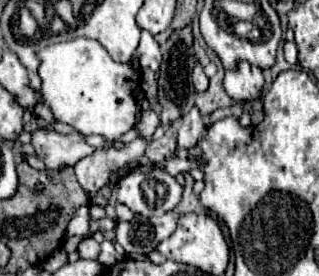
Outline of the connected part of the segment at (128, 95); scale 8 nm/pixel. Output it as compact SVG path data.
M89 38L51 44L39 50L39 58L43 104L51 108L57 122L71 124L81 134L101 134L107 140L117 140L135 126L139 110L135 90L141 78L131 64L113 62L107 50Z

